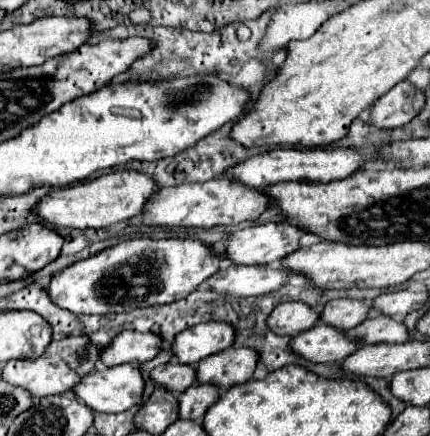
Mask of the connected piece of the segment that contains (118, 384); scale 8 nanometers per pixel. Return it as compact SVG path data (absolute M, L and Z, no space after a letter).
M115 365L111 369L91 371L91 375L83 377L83 381L79 381L79 385L75 385L73 391L77 393L79 401L83 401L93 411L99 411L99 413L121 413L121 411L129 409L131 405L139 405L141 403L143 385L145 383L143 383L143 377L141 377L137 367L133 367L133 365Z

